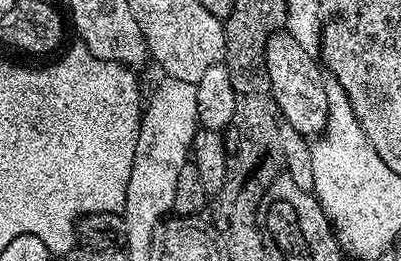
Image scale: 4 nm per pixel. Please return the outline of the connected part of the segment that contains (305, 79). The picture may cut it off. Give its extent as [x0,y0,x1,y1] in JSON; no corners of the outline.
[265,29,329,137]

